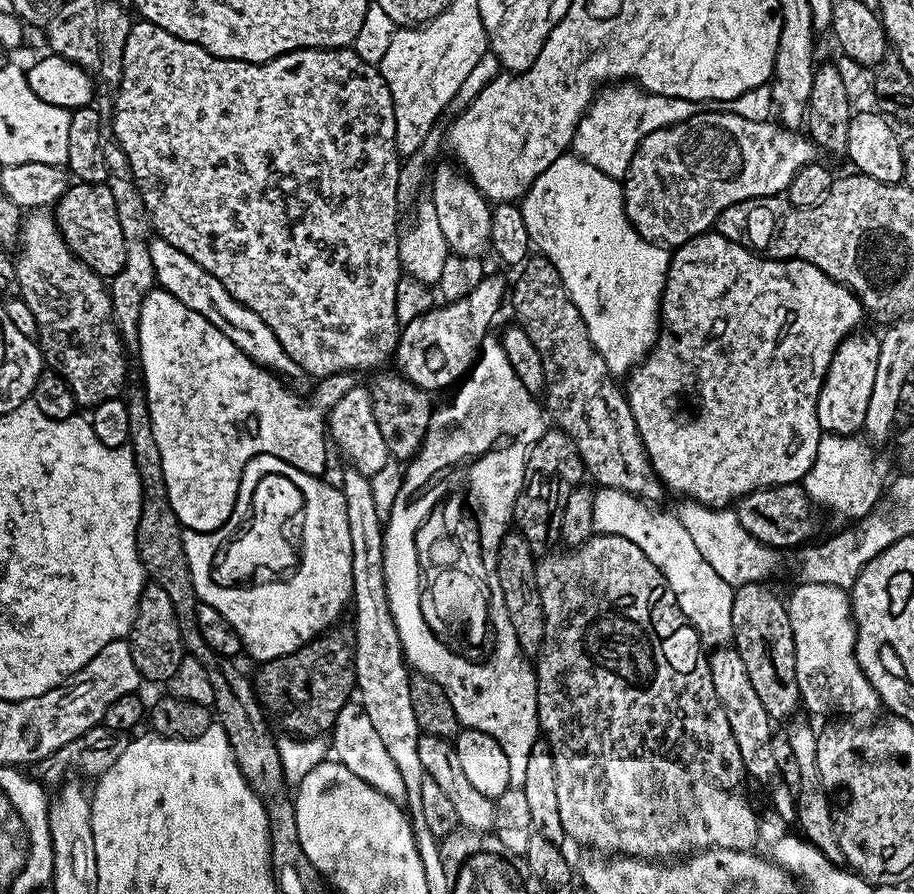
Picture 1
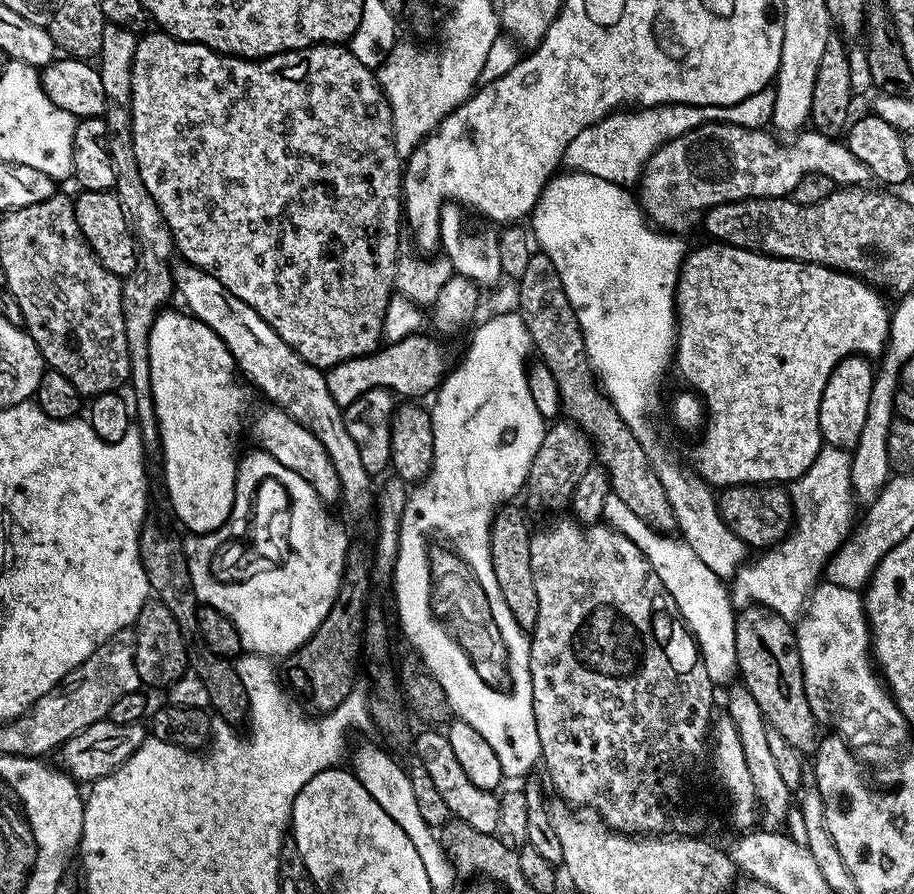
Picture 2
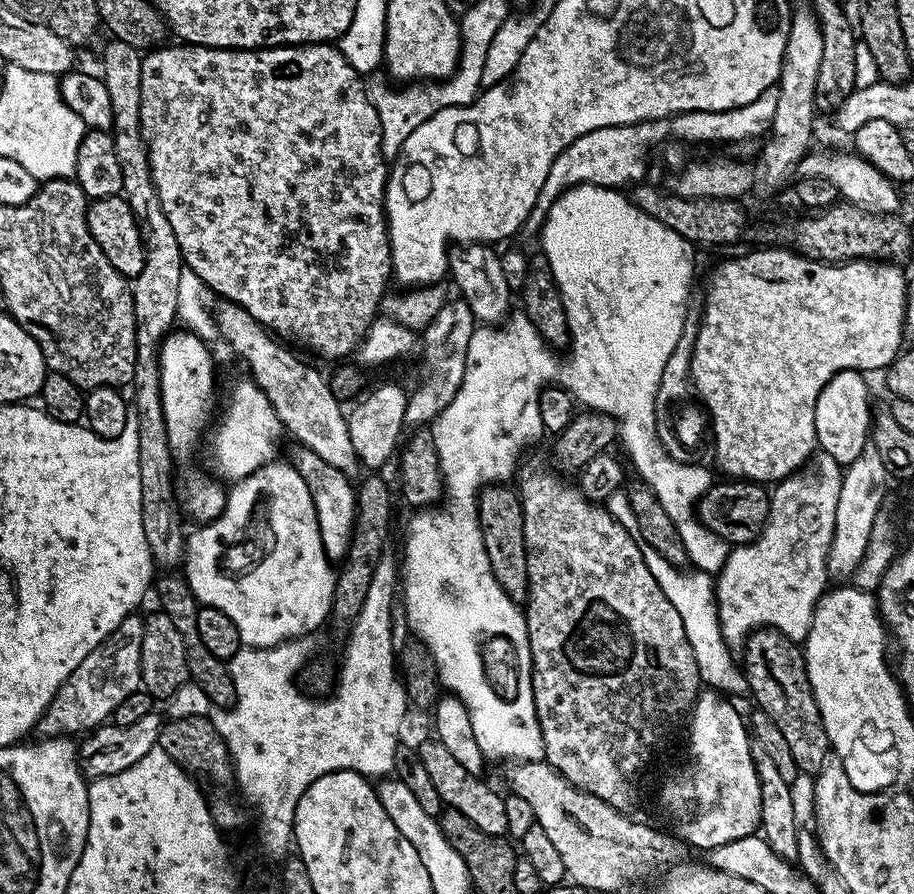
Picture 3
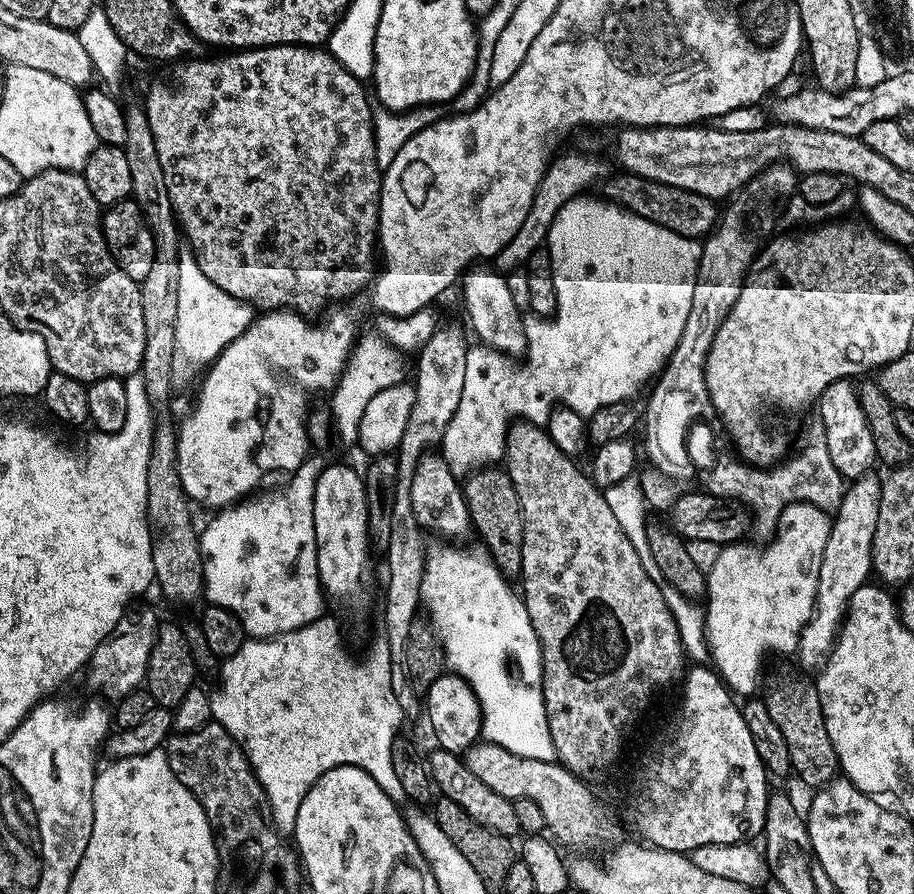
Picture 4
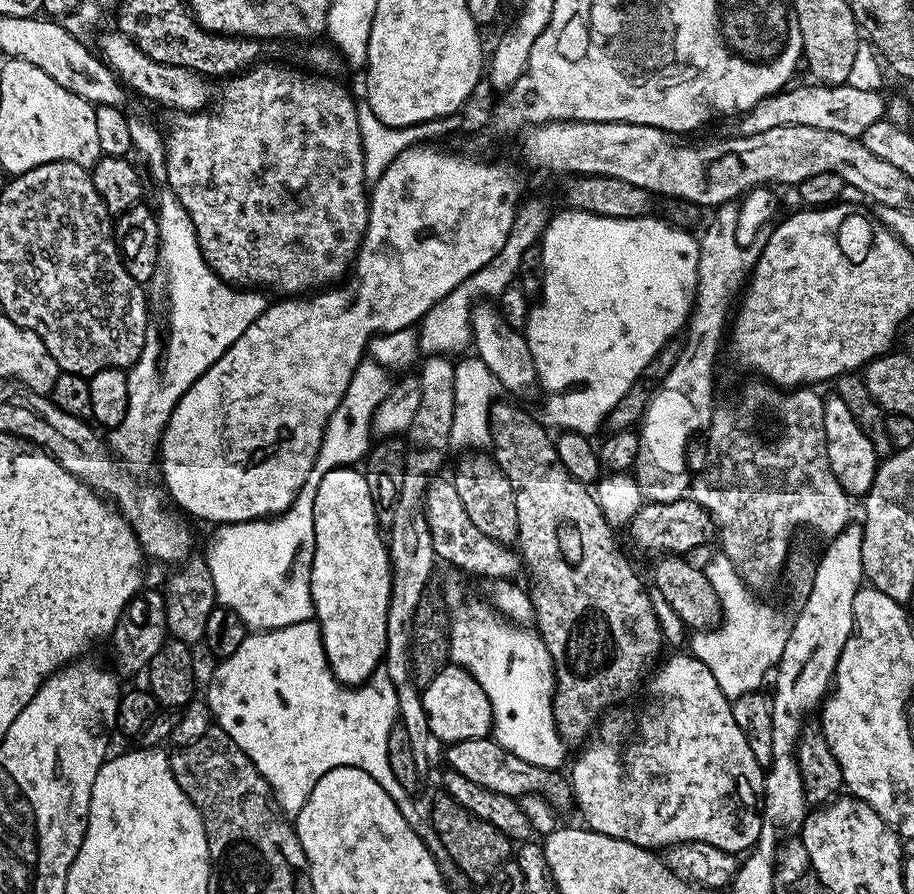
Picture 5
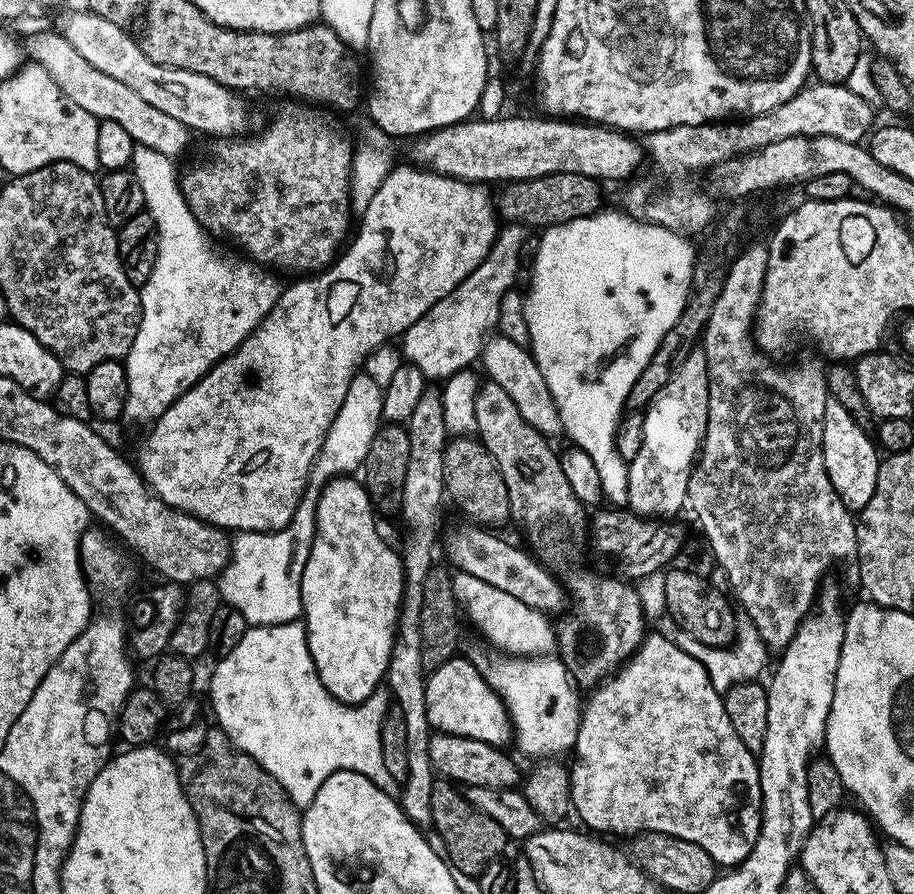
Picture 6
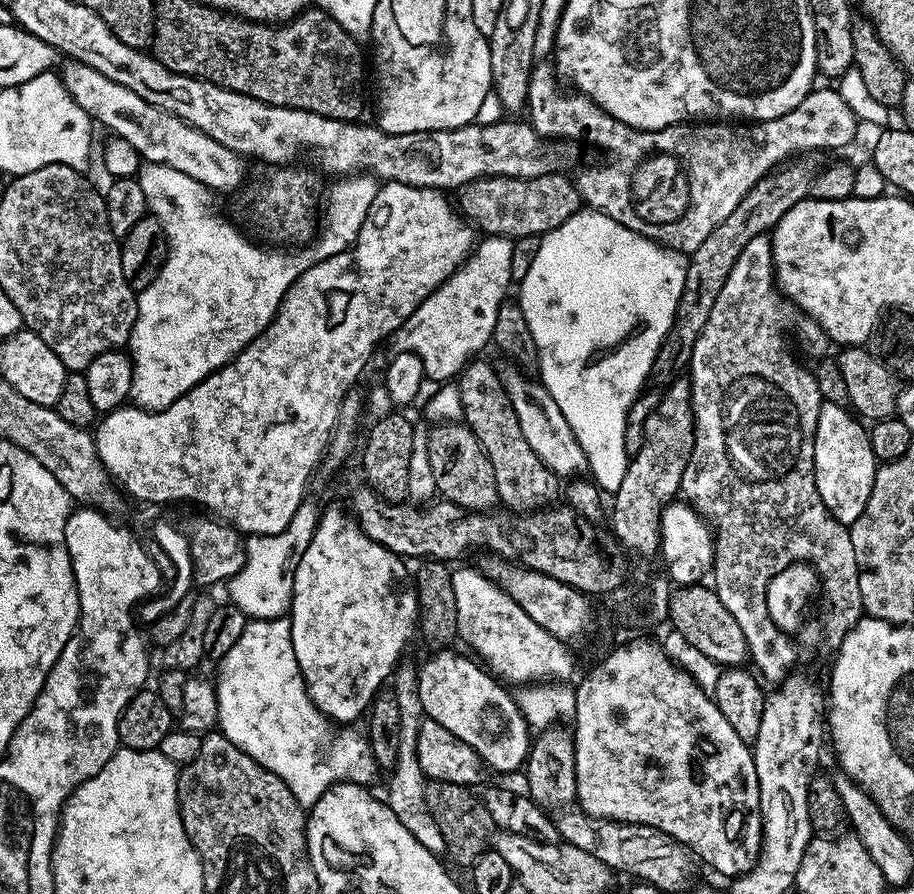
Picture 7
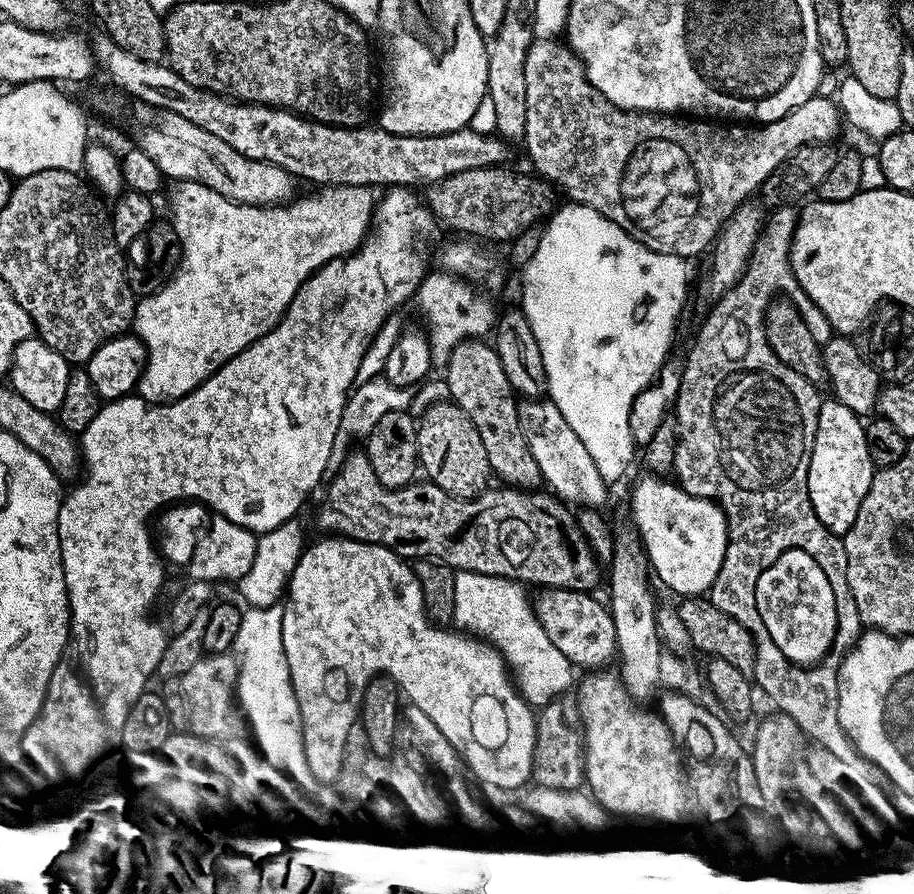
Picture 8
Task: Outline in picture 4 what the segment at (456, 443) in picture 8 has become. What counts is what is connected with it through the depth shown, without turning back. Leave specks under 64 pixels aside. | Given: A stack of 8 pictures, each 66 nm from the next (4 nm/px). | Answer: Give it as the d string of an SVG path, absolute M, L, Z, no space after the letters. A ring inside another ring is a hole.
M500 466L475 469L463 481L464 501L468 504L468 513L472 519L475 535L484 539L487 555L493 564L504 573L505 577L519 577L522 566L522 530L524 519L507 471Z

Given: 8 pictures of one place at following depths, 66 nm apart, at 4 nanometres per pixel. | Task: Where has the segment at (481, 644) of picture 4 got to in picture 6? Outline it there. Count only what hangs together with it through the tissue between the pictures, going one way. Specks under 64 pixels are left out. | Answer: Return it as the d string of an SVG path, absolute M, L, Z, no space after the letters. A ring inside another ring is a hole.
M472 648L466 652L466 656L482 674L487 684L504 699L508 717L512 719L515 747L520 747L526 755L534 756L533 758L556 758L560 756L559 752L571 753L576 747L580 729L582 696L580 700L581 693L559 655L514 656L499 650L484 648Z

